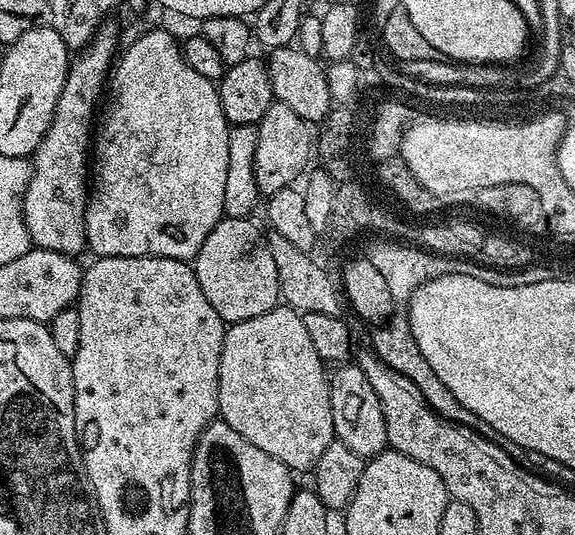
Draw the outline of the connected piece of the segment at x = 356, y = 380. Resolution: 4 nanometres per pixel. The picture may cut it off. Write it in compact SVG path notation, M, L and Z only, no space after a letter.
M342 362L328 373L327 379L334 437L363 458L372 458L386 451L389 448L387 422L383 418L379 397L371 387L371 382L367 382L367 374L363 374L355 362Z

